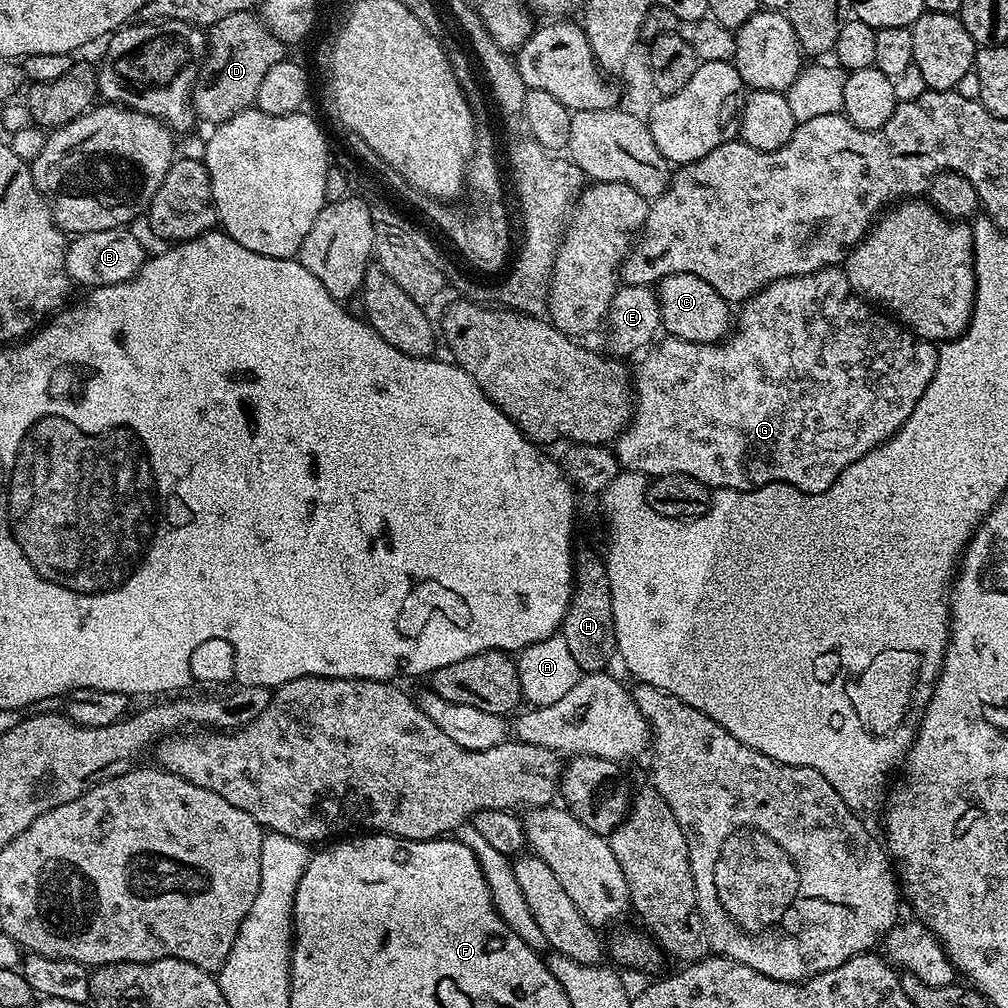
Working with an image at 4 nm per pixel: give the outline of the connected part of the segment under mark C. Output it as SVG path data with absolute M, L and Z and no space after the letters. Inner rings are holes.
M694 274L664 276L658 281L655 294L660 299L660 323L669 337L695 344L718 344L733 331L733 305L724 300L710 282Z

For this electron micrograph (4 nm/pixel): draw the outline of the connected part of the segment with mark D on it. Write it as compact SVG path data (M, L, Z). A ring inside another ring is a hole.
M255 11L235 12L226 14L217 24L211 25L206 32L208 38L208 55L204 57L196 78L196 85L192 87L192 110L209 126L226 123L234 114L242 114L247 108L253 107L258 94L258 86L262 86L262 78L270 70L270 66L278 66L286 58L286 45L283 44L266 27L263 19Z

